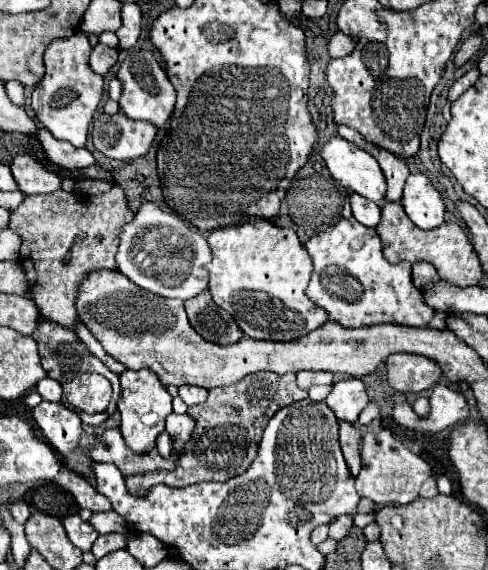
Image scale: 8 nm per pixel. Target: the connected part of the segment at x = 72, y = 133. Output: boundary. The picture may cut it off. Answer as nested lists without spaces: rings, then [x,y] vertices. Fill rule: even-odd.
[[[77,30],[69,38],[55,38],[45,54],[45,76],[35,86],[31,96],[31,108],[35,112],[35,120],[43,124],[57,140],[67,140],[73,146],[85,146],[89,126],[93,122],[93,114],[97,112],[103,98],[103,76],[95,74],[89,66],[91,44],[85,32]]]

